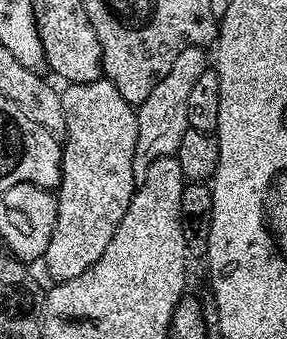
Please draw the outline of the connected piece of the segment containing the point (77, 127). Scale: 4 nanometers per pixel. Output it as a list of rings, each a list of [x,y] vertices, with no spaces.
[[[106,78],[85,82],[84,84],[67,84],[62,89],[61,95],[63,97],[63,109],[65,110],[65,122],[67,123],[67,135],[61,144],[63,149],[63,176],[59,179],[57,189],[59,213],[57,214],[57,226],[53,226],[53,238],[49,238],[49,250],[45,250],[41,261],[42,267],[47,267],[48,274],[52,276],[50,279],[55,282],[77,278],[77,274],[85,274],[85,270],[89,270],[89,266],[93,266],[93,262],[97,262],[97,258],[101,258],[101,254],[105,254],[105,246],[109,246],[121,218],[125,218],[125,210],[129,210],[129,202],[137,187],[133,174],[133,158],[137,146],[137,126],[139,125],[136,109],[129,102],[125,102],[125,98],[121,98],[117,86],[113,86]]]

